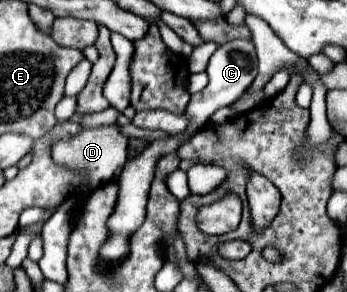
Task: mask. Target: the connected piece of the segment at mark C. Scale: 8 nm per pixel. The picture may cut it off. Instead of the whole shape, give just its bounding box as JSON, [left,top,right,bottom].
[184,39,258,135]

